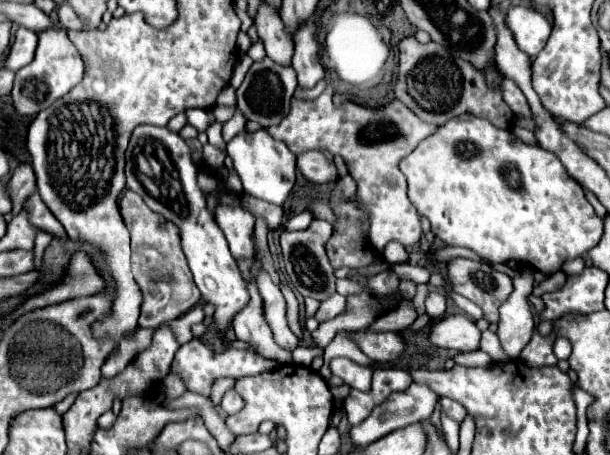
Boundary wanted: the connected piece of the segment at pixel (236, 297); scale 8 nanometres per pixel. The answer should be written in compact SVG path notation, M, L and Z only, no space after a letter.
M150 124L136 126L126 150L126 186L140 194L154 212L172 220L180 228L182 248L202 300L214 304L216 308L212 328L220 338L224 338L232 326L234 316L248 304L248 282L242 278L242 272L228 250L228 242L222 230L206 210L202 190L196 182L196 166L192 164L186 142L168 128Z

